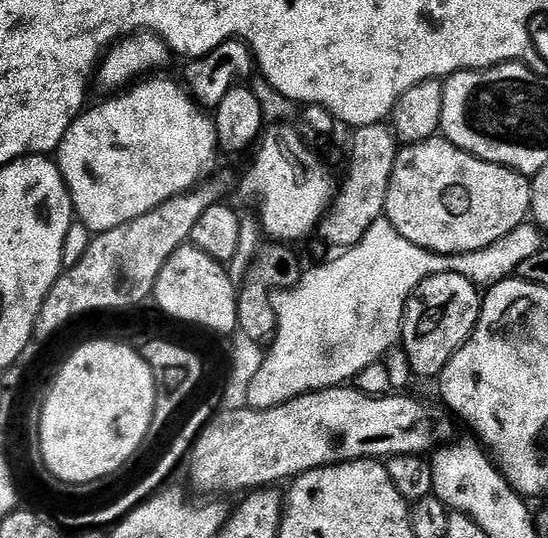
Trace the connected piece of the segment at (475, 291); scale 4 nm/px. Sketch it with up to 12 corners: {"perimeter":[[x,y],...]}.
{"perimeter":[[429,276],[404,309],[402,350],[439,379],[466,344],[482,294],[466,276]]}

